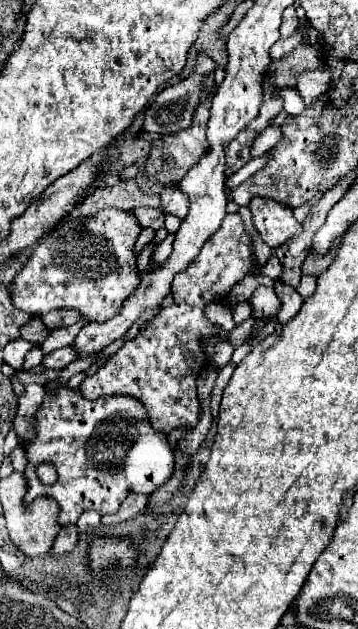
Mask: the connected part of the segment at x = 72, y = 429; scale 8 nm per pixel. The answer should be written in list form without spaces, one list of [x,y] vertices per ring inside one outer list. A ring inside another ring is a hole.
[[[46,383],[46,395],[42,399],[42,405],[36,413],[36,437],[26,443],[26,459],[28,465],[24,469],[28,491],[24,495],[24,505],[30,505],[36,497],[46,495],[58,501],[60,513],[58,513],[58,525],[66,527],[78,521],[78,517],[84,511],[98,511],[100,515],[112,515],[120,509],[120,503],[130,493],[142,493],[150,495],[158,487],[166,485],[168,479],[174,473],[174,449],[168,443],[168,437],[164,437],[162,431],[158,431],[150,419],[148,409],[142,401],[134,397],[98,397],[96,401],[88,401],[80,389],[70,389],[66,383],[58,385],[56,391],[50,391],[50,383]],[[40,463],[52,463],[58,473],[58,481],[54,485],[44,485],[36,473]]]

